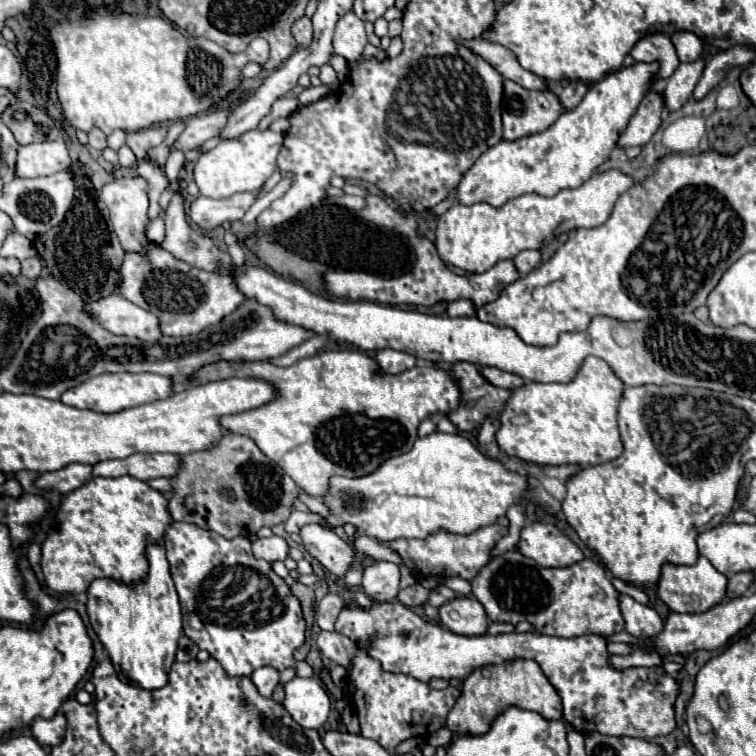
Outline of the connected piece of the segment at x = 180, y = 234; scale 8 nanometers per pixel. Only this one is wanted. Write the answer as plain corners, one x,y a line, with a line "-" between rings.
178,193
172,195
172,201
166,211
166,237
160,247
164,247
168,253
176,255
176,259
196,269
228,271
230,265
228,253
218,251
212,239
200,235
194,227
190,227
184,209
184,199

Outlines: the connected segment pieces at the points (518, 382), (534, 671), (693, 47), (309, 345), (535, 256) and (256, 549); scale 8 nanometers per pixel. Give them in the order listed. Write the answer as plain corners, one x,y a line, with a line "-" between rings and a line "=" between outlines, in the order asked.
484,367
482,369
482,375
496,387
502,387
502,389
516,389
516,387
522,387
524,385
524,379
520,375
514,375
514,373
506,373
506,371
500,371
496,367
=
508,661
504,665
488,665
476,669
462,683
462,695
448,713
446,727
458,735
484,735
490,731
490,725
496,715
508,707
520,707
526,711
536,711
548,721
562,719
562,703
558,691
550,685
536,661
=
680,31
680,33
674,33
670,39
672,39
682,63
692,63
692,61
700,59
700,55
704,53
704,45
694,33
=
316,335
315,337
312,337
298,347
293,348
287,354
276,359
271,359
270,362
272,362
276,366
287,367
302,358
313,356
322,348
324,349
328,347
329,344
330,341
328,341
327,337
324,337
322,335
=
522,251
514,257
514,263
516,263
516,269
520,271
520,275
528,275
532,269
536,269
540,265
540,257
542,253
540,251
=
272,535
268,539
256,539
252,543
252,553
256,555
256,559
266,559
266,561
284,561
288,555
288,543
278,537

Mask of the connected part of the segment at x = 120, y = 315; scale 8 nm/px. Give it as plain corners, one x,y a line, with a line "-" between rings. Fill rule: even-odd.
118,293
88,303
88,311
114,335
138,337
148,343
154,343
162,337
156,315
136,307

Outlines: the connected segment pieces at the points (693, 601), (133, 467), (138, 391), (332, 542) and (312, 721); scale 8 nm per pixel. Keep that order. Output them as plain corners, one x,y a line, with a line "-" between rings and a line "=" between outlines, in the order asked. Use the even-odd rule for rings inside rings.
700,557
698,563
690,567
666,563
662,567
662,575
658,581
658,597
676,613
704,613
724,599
726,585
726,575
718,573
706,557
=
136,453
126,459
112,459
100,461
94,465
96,477
122,477
132,475
136,479
148,481
156,477
172,477
180,469
180,457
170,453
=
108,373
108,375
98,375
82,385
68,389
62,395
62,403
78,407
78,409
90,409
98,413
118,413
128,407
138,407
140,403
152,403
156,399
166,399
172,395
172,385
174,381
164,375
154,375
154,373
=
318,523
300,527
300,533
302,543
306,541
306,551
318,559
324,569
338,577
346,575
352,563
352,549
339,536
=
292,679
284,687
284,707
306,729
322,729
330,713
330,697
316,679

